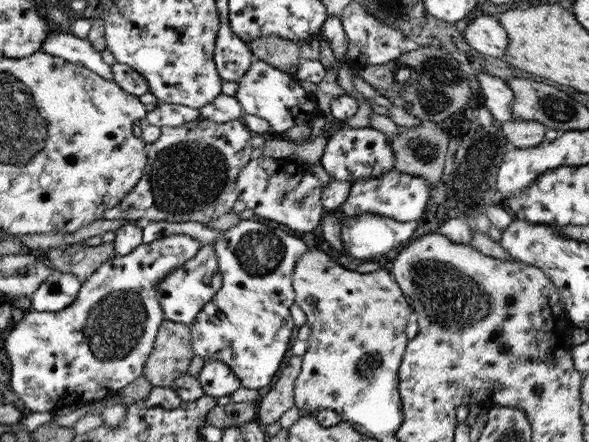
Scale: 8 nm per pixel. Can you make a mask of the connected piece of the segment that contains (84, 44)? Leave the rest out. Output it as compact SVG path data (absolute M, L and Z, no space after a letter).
M62 28L48 31L40 44L39 51L85 67L101 78L113 81L110 66L102 61L101 52L96 51L86 37L76 37L70 32L64 33Z

